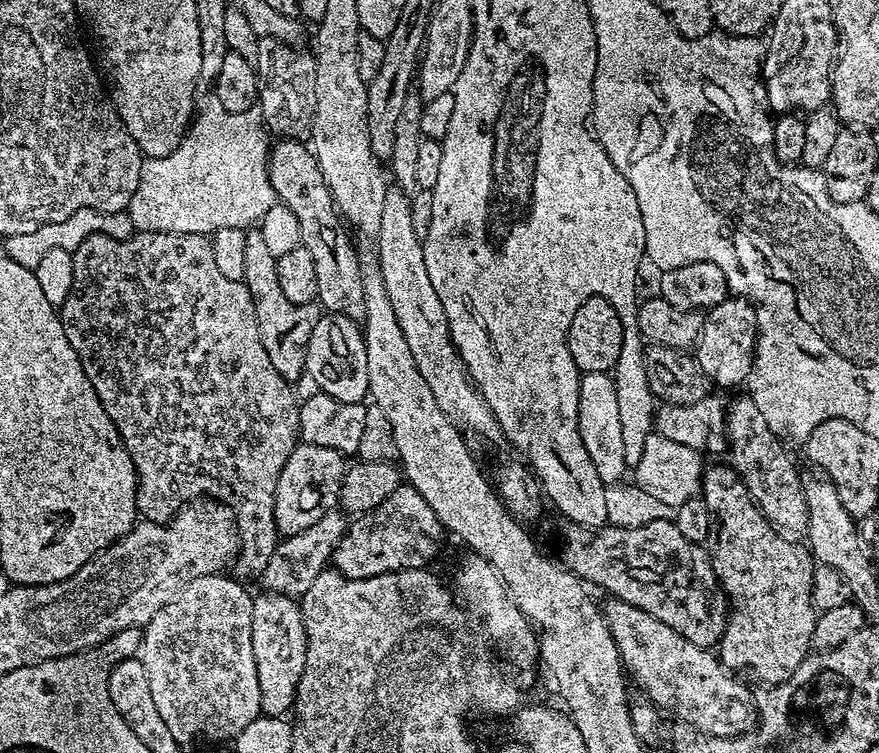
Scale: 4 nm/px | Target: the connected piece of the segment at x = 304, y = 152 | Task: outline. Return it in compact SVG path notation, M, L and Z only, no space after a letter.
M280 138L271 145L268 154L268 173L276 191L277 201L294 210L298 217L298 224L302 229L300 243L310 250L314 257L314 270L318 277L318 294L316 300L325 313L333 312L350 317L357 322L363 322L366 318L366 294L362 291L362 260L356 257L356 248L348 237L349 229L342 219L336 203L332 200L330 186L326 186L326 178L322 178L322 170L316 161L316 154L307 143L300 140Z

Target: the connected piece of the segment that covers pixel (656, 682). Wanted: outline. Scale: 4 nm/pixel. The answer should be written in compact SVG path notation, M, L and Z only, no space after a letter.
M615 598L603 605L604 620L608 623L610 634L618 646L620 661L624 663L627 675L640 683L640 688L645 697L656 705L657 709L665 713L673 712L680 720L688 723L689 729L697 732L705 732L707 736L740 736L753 727L754 717L758 712L758 702L752 698L752 692L743 684L743 679L729 674L724 665L709 649L702 646L694 646L682 634L670 630L666 622L658 622L650 614L630 606L626 602Z

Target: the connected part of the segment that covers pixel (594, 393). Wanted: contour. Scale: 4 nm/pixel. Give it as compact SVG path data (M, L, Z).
M607 372L583 373L578 390L578 430L582 434L586 452L590 454L590 462L594 462L594 470L598 470L598 478L602 478L605 486L621 483L628 468L621 427L613 377Z

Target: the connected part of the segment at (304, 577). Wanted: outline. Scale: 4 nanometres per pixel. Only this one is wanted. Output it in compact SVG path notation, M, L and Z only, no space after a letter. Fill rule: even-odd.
M333 510L322 514L322 518L318 518L314 526L302 530L302 534L283 537L276 545L274 554L270 554L270 562L266 562L266 570L262 573L263 587L283 596L304 597L306 590L310 590L310 582L314 582L314 578L318 578L318 574L322 574L329 567L332 552L343 538L349 523L349 517L343 511Z

